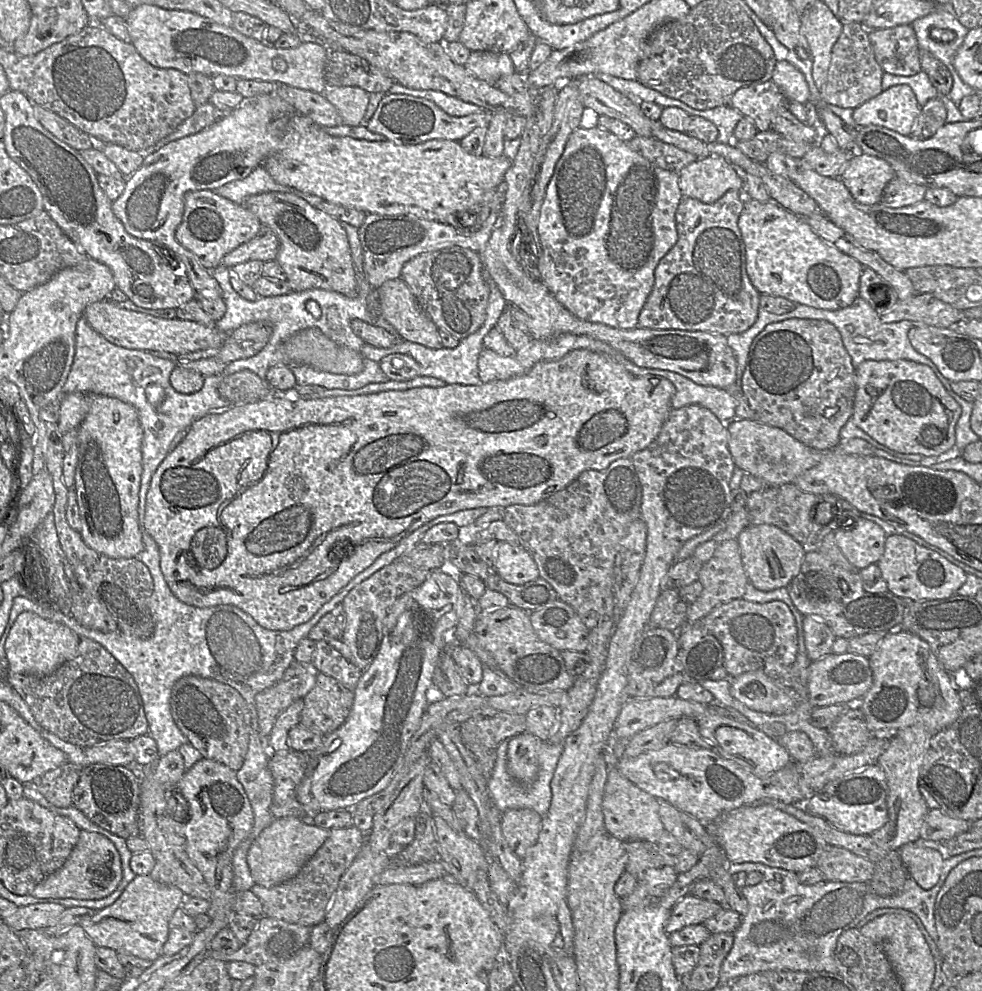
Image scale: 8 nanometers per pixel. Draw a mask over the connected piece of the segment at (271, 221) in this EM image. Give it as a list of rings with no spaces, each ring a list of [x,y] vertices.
[[[292,193],[252,195],[244,201],[243,206],[277,235],[280,246],[275,261],[284,271],[292,292],[324,289],[349,298],[357,296],[359,287],[354,262],[347,233],[340,221]]]

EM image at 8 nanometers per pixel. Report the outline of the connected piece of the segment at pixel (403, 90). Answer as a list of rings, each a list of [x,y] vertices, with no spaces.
[[[394,83],[389,93],[407,94],[414,97],[425,98],[435,103],[439,108],[451,116],[461,117],[483,111],[479,106],[472,103],[464,102],[456,97],[436,90],[412,89]]]

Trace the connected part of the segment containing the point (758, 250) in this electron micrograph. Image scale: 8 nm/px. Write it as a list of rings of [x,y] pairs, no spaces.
[[[745,197],[738,227],[745,246],[746,272],[759,294],[784,297],[796,305],[826,310],[847,307],[858,297],[862,264],[818,236],[803,217],[794,215],[773,201],[759,202]]]

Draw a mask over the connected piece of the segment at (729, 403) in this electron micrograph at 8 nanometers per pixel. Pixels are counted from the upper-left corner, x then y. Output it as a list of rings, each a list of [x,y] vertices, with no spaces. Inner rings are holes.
[[[627,358],[623,366],[633,375],[661,376],[669,380],[675,388],[671,401],[673,409],[696,404],[710,410],[722,423],[737,419],[735,417],[737,401],[729,390],[700,385],[669,370],[640,367]]]

